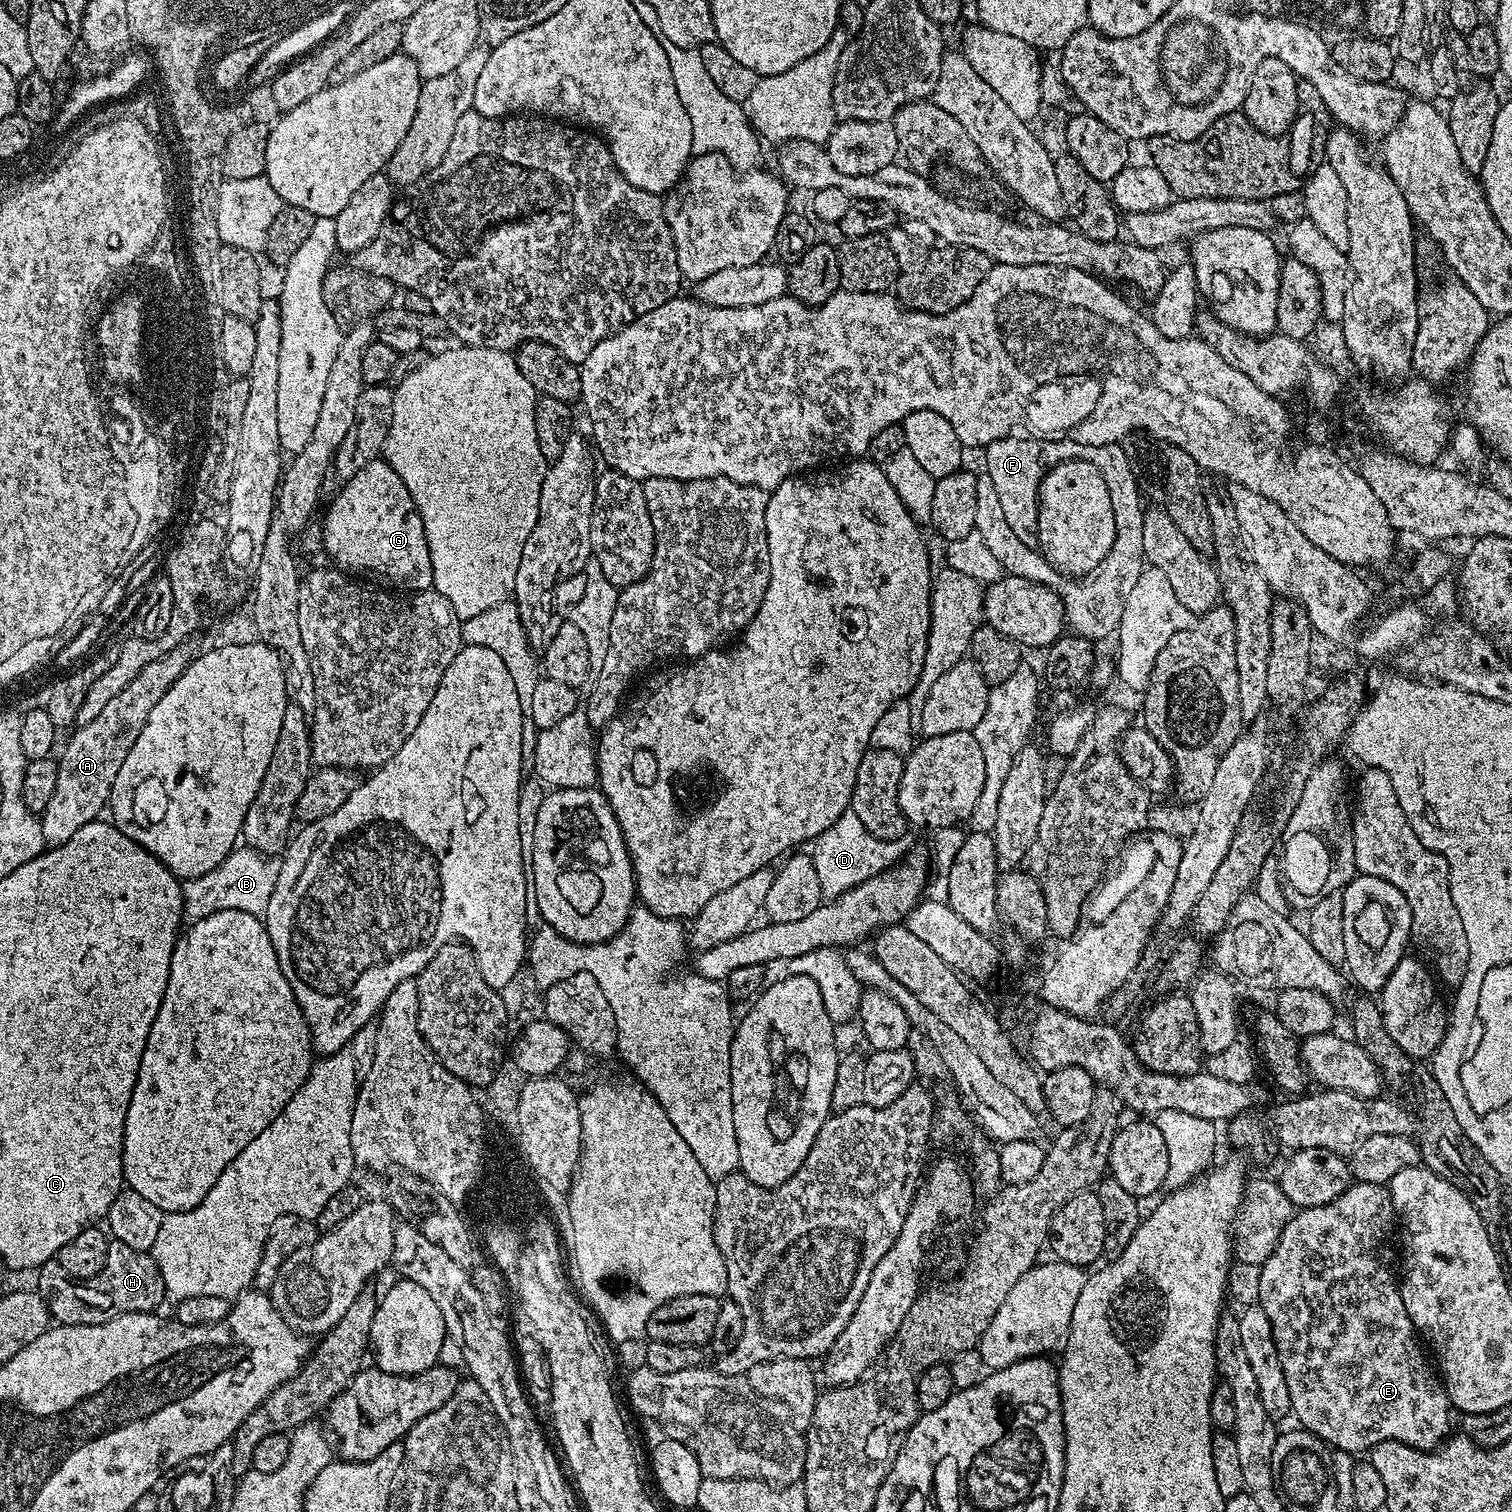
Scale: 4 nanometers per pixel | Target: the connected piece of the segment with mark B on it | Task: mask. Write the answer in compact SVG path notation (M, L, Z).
M247 846L237 847L226 859L218 862L218 866L210 870L210 874L202 874L181 883L183 919L195 922L210 918L210 914L218 914L222 910L242 910L246 914L263 918L266 906L270 906L270 894L274 894L279 873L279 859L256 852Z

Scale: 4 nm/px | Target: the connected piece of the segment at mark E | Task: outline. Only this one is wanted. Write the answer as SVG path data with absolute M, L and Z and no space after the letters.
M1353 1182L1349 1184L1345 1192L1338 1194L1330 1202L1326 1202L1326 1206L1302 1208L1292 1215L1286 1222L1270 1258L1266 1258L1266 1262L1259 1265L1258 1268L1260 1281L1256 1284L1257 1297L1255 1296L1255 1299L1260 1308L1266 1310L1266 1318L1270 1318L1270 1326L1274 1330L1278 1362L1282 1362L1282 1374L1286 1374L1286 1386L1290 1389L1291 1415L1300 1419L1299 1427L1301 1429L1320 1437L1325 1445L1333 1444L1333 1449L1349 1454L1367 1453L1376 1444L1387 1440L1397 1440L1403 1444L1425 1450L1435 1449L1449 1435L1448 1423L1451 1422L1452 1416L1454 1417L1454 1409L1448 1400L1448 1393L1444 1390L1441 1377L1433 1369L1432 1373L1428 1369L1427 1362L1424 1361L1425 1349L1422 1347L1418 1333L1403 1306L1397 1277L1392 1274L1392 1252L1386 1247L1392 1222L1394 1223L1394 1213L1387 1187L1382 1184Z

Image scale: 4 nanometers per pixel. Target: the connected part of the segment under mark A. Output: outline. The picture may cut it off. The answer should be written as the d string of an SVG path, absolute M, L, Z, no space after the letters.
M185 642L174 650L162 654L150 666L122 690L122 694L114 694L106 707L94 718L94 722L79 725L71 733L64 753L59 753L58 780L55 783L53 797L47 803L44 812L39 813L38 819L42 826L45 845L55 846L74 838L82 826L105 811L112 795L114 778L118 778L118 770L122 770L122 762L126 762L126 754L130 754L130 746L138 742L138 734L142 734L142 726L150 718L150 710L162 702L162 694L178 682L178 678L187 670L194 659L193 645Z

